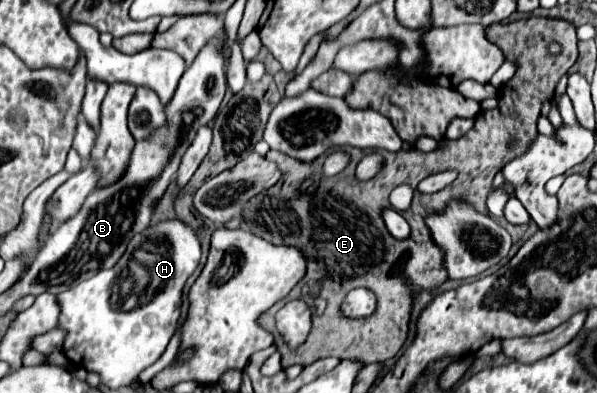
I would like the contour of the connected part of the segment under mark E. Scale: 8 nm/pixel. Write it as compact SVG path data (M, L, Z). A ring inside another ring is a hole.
M528 18L510 24L488 26L486 38L502 50L506 60L516 62L518 70L510 82L498 90L498 108L480 112L466 136L458 140L442 138L438 148L432 152L420 152L416 148L386 152L386 164L382 172L368 182L360 182L354 176L356 164L366 156L362 148L348 146L346 152L352 154L352 162L344 172L330 178L322 174L326 154L312 162L302 162L274 150L266 154L270 160L282 166L282 182L258 194L258 198L252 198L244 206L242 216L246 220L246 230L274 244L298 246L306 256L308 272L302 282L298 282L298 286L286 296L288 300L312 302L316 296L328 300L324 314L312 316L312 330L306 342L296 350L292 350L282 340L274 324L274 314L286 304L286 300L280 300L262 316L260 322L274 334L284 368L292 364L306 366L326 356L336 356L340 360L358 358L364 364L394 358L408 338L414 296L420 290L438 288L448 280L448 272L444 268L444 250L434 244L424 218L430 214L442 214L442 210L446 210L452 200L468 202L474 210L488 214L486 198L494 190L494 176L506 166L506 162L518 156L520 146L530 150L534 138L538 136L536 122L540 118L542 102L554 96L554 88L560 80L560 64L572 64L572 58L578 54L576 28L566 20ZM552 40L560 42L564 48L556 58L546 56L546 46ZM510 140L518 140L518 144L508 148ZM444 170L458 172L458 178L450 186L436 194L420 194L416 190L420 180ZM400 184L410 184L414 188L412 206L404 216L412 226L408 240L392 238L382 220L382 210L390 208L388 196ZM354 288L368 288L376 294L376 312L370 318L346 318L342 314L344 298Z

